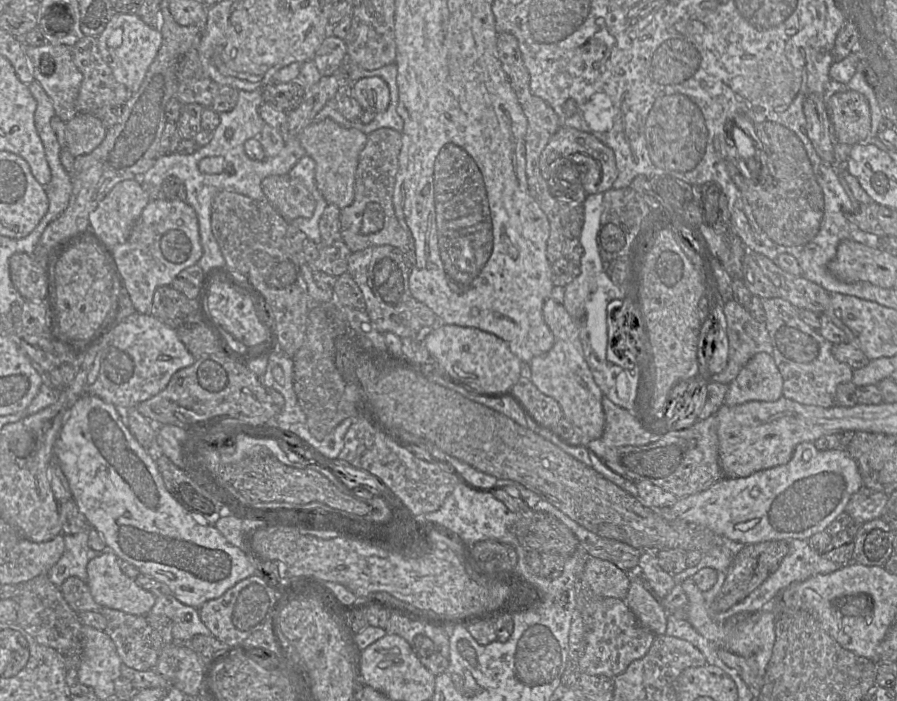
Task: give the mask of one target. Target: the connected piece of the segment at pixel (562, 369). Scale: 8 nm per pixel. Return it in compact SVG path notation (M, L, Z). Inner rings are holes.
M552 297L544 302L542 314L554 335L554 345L548 352L534 357L529 362L526 366L528 377L543 394L558 402L563 417L581 432L581 443L587 445L591 440L600 438L604 432L603 393L585 360L578 323L568 314L564 306Z

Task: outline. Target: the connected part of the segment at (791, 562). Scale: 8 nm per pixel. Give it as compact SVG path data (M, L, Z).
M792 539L792 540L774 540L774 541L787 541L788 549L786 555L781 559L780 563L776 567L776 569L755 589L753 590L744 600L735 604L728 610L724 612L720 612L718 614L712 615L713 623L723 624L728 618L737 615L737 614L750 614L760 612L763 609L767 608L767 603L774 599L777 595L779 595L784 589L793 585L794 583L804 581L810 577L813 577L818 574L829 574L836 570L838 570L842 564L835 563L831 560L824 558L817 551L812 549L807 540L801 539Z

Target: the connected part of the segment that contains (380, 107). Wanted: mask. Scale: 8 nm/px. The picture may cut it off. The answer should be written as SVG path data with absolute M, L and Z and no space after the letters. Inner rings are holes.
M366 77L358 80L353 84L352 92L363 110L378 114L386 111L389 106L389 88L379 77Z

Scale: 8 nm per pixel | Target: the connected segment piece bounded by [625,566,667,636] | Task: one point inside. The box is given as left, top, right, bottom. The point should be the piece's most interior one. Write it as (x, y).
(651, 615)

